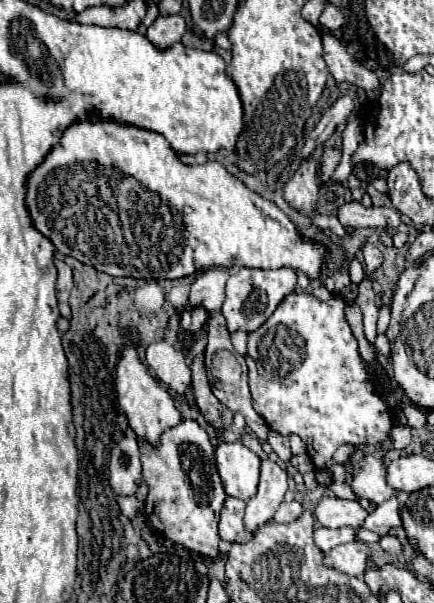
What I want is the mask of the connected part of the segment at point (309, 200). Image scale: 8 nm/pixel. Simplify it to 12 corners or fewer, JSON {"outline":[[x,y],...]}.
{"outline":[[304,162],[284,182],[284,200],[312,224],[344,238],[338,220],[326,220],[318,204],[316,162]]}

